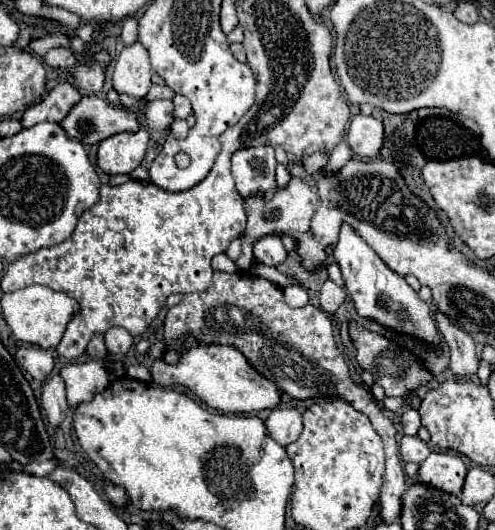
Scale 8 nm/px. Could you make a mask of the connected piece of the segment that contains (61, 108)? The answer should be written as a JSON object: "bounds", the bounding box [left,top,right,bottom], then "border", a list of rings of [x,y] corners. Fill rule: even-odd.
{"bounds":[23,83,81,127],"border":[[[59,83],[43,97],[41,103],[25,109],[23,127],[33,127],[35,123],[41,123],[41,121],[61,123],[63,117],[69,113],[69,109],[79,99],[81,99],[81,95],[71,83]]]}

